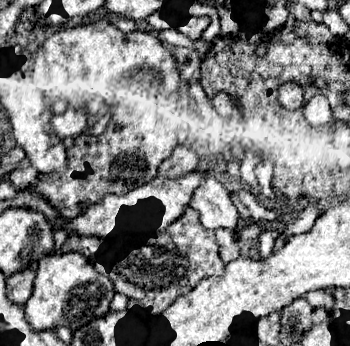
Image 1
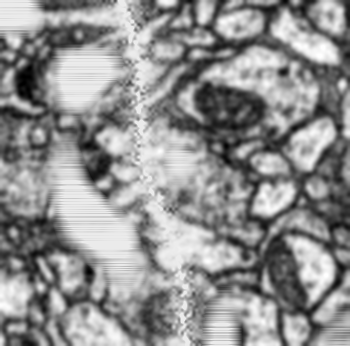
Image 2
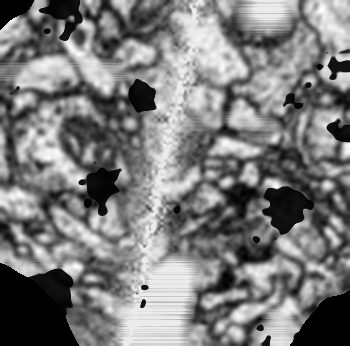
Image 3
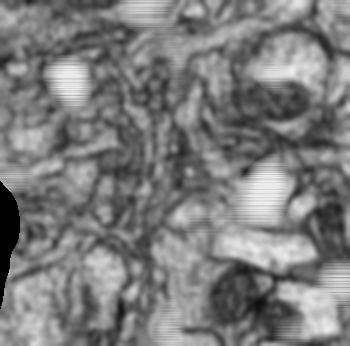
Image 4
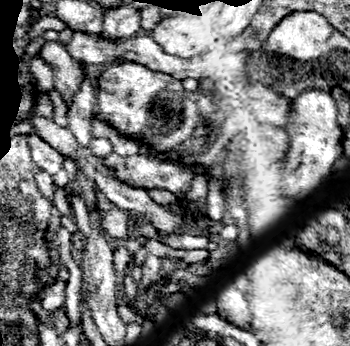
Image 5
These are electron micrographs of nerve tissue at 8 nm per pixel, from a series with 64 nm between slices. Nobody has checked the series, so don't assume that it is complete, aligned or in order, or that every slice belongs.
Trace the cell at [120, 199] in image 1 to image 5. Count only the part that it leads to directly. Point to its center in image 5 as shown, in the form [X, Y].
[316, 139]

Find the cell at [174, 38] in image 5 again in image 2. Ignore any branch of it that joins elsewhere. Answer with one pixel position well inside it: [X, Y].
[305, 147]

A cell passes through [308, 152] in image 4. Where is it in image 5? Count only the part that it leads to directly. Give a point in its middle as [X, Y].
[238, 11]

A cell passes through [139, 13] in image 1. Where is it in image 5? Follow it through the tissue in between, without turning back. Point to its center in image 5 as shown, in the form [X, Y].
[67, 71]

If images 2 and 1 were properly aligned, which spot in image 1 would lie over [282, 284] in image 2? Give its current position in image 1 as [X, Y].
[34, 249]

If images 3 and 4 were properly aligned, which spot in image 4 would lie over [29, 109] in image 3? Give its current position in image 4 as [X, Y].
[337, 83]

